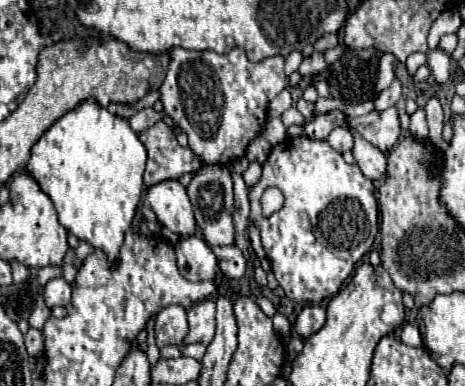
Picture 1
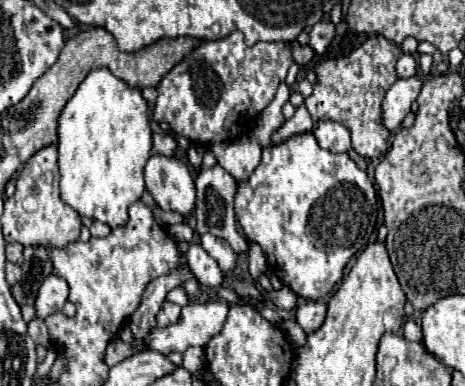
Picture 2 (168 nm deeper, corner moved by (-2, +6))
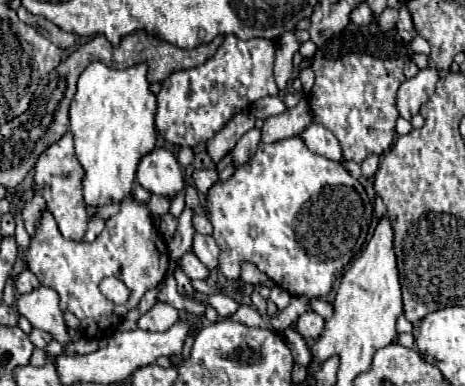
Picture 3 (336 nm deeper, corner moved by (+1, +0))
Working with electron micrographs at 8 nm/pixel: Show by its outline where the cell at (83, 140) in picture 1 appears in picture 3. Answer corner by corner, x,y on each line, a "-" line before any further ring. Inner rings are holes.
91,62
77,82
77,94
69,110
69,132
75,140
75,156
85,170
81,190
85,206
99,208
119,204
131,194
141,158
155,148
155,96
149,92
147,66
125,70
107,68
103,62

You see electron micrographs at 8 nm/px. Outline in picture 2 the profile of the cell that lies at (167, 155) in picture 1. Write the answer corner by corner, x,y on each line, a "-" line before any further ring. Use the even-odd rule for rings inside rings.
154,134
154,154
164,154
164,156
178,156
178,144
172,136
166,134

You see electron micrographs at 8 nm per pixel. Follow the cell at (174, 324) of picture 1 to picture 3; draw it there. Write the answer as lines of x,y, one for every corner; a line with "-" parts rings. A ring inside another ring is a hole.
157,302
147,314
143,314
137,322
141,330
151,330
151,332
163,332
169,330
175,322
179,320
179,314
173,306
165,302

